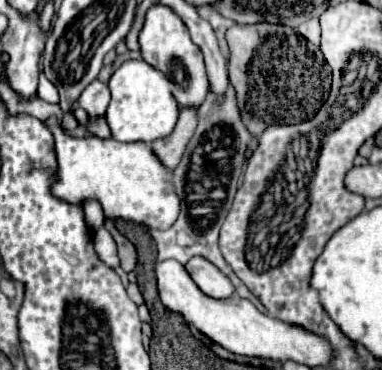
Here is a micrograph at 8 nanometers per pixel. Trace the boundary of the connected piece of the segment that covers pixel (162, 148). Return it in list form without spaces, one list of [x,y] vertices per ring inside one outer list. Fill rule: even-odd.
[[[181,108],[179,122],[177,122],[175,130],[169,136],[151,142],[151,148],[157,152],[159,160],[169,170],[175,170],[175,166],[179,164],[183,150],[187,148],[195,128],[197,128],[197,108]]]

